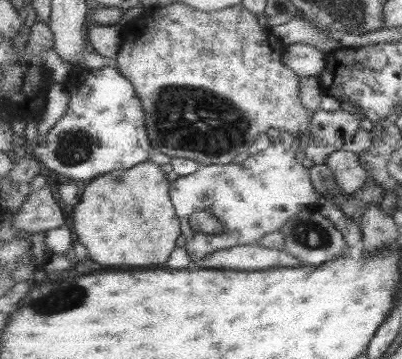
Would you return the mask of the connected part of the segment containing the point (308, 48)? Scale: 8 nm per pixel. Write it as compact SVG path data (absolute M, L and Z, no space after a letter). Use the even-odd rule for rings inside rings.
M306 43L286 45L282 57L284 64L295 70L300 78L320 76L320 73L326 69L326 54L318 47Z

